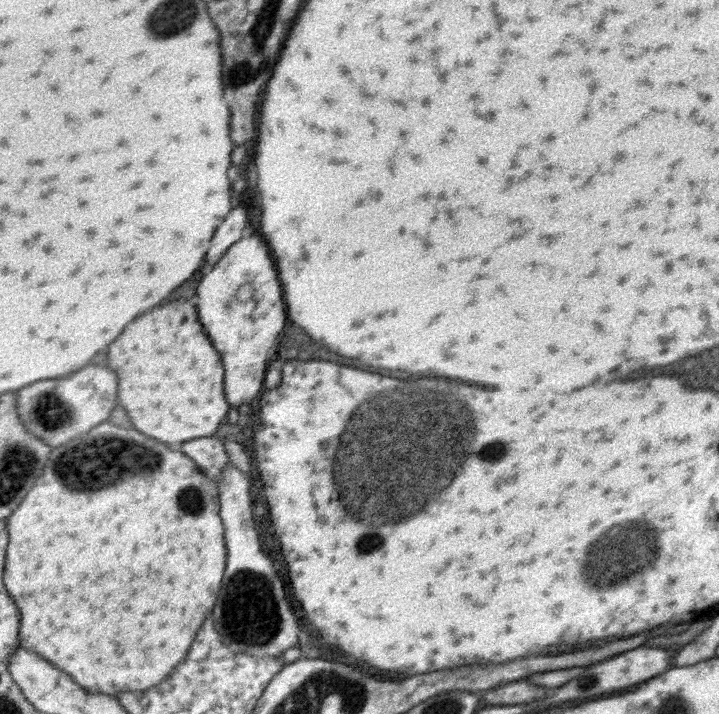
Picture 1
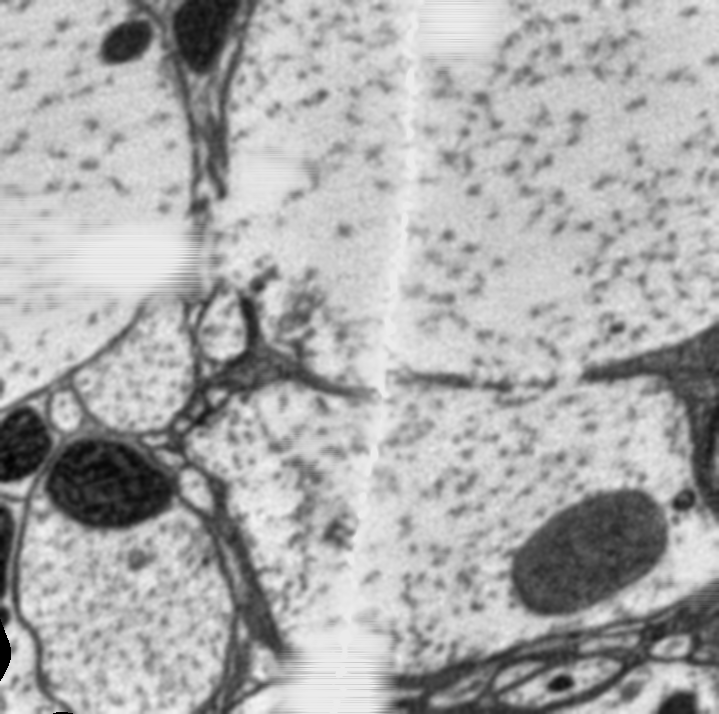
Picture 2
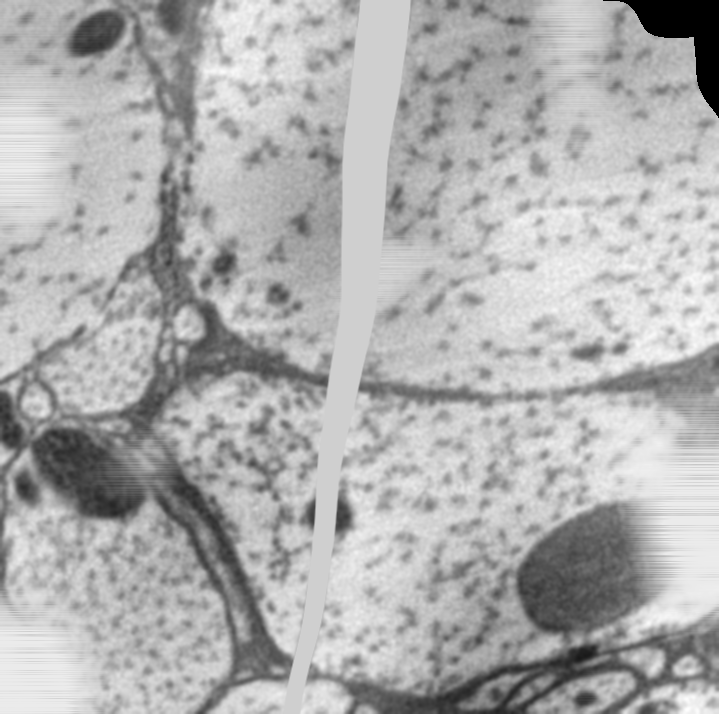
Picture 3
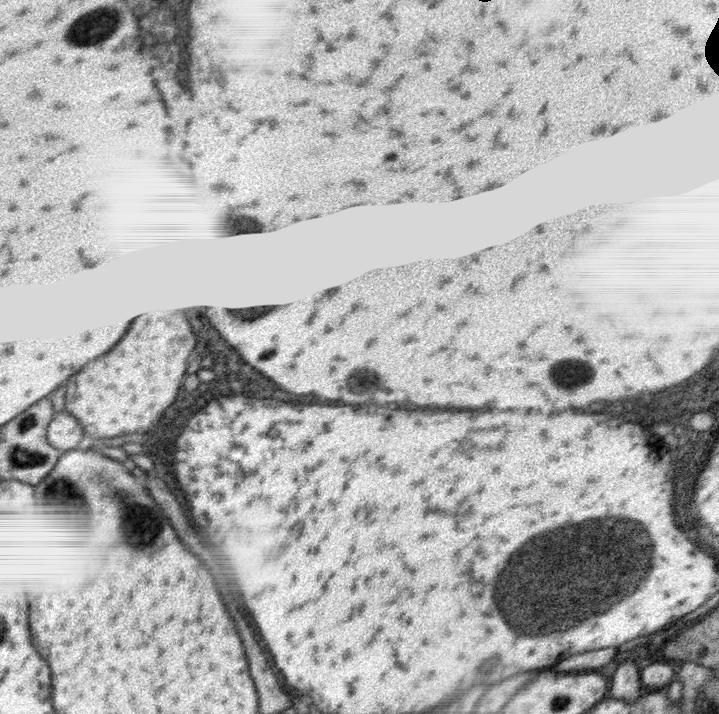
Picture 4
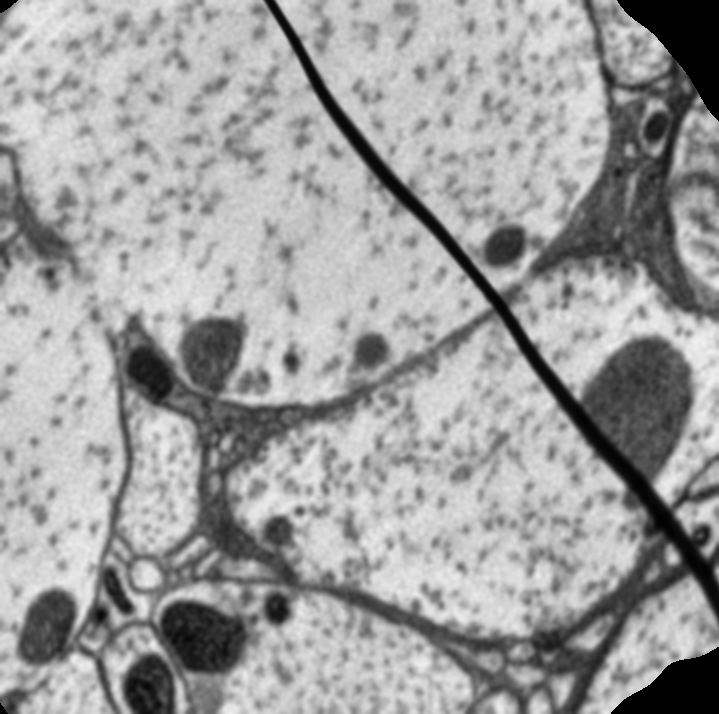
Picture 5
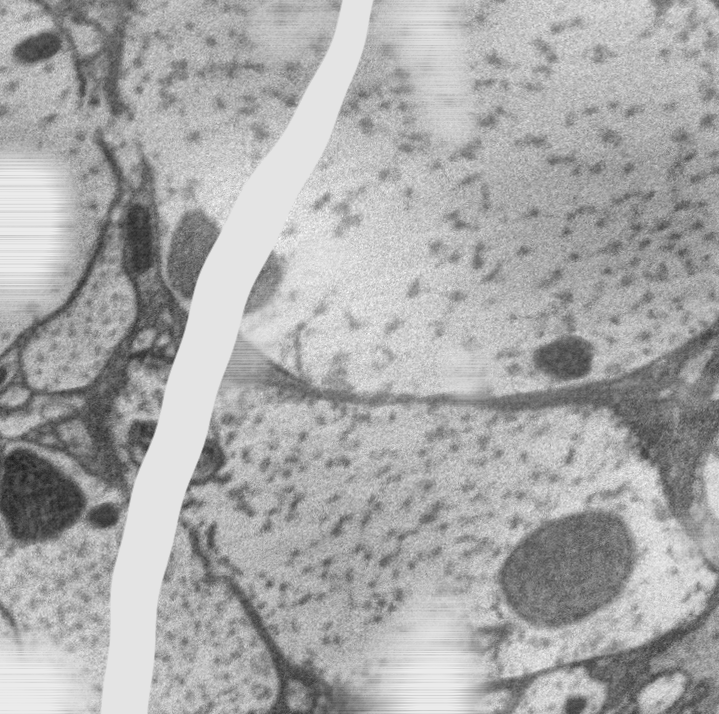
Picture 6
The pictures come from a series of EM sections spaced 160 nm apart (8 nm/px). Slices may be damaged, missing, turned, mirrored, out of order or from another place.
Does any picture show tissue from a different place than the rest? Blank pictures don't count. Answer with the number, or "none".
none

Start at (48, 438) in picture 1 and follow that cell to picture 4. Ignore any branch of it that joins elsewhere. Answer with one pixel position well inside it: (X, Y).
(64, 432)

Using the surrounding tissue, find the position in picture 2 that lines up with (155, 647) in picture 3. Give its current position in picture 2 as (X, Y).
(163, 659)

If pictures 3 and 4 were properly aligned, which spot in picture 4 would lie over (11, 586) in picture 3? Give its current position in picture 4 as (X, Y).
(35, 619)

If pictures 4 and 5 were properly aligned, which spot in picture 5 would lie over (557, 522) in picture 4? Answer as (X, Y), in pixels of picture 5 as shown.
(591, 381)

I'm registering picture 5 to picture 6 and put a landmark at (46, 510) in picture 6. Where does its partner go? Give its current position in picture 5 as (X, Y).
(229, 649)

